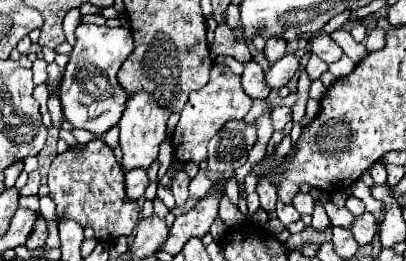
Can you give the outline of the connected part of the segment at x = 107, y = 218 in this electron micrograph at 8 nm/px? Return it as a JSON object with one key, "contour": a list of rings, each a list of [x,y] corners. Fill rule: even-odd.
{"contour":[[[92,140],[86,146],[70,148],[52,160],[48,170],[50,196],[56,202],[56,214],[76,220],[80,226],[92,226],[98,242],[112,244],[120,236],[130,236],[138,224],[140,208],[136,200],[126,196],[124,170],[118,164],[114,152],[100,140]]]}

